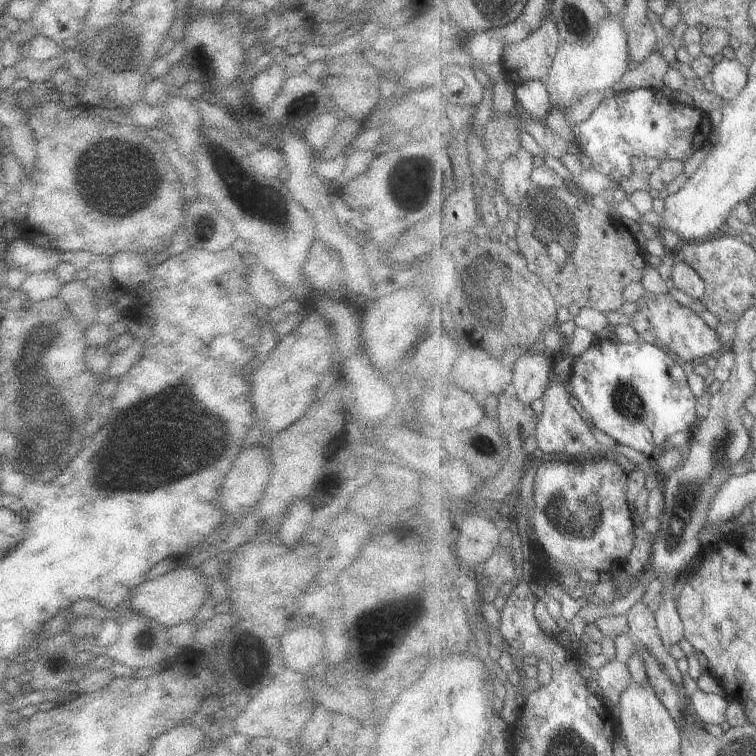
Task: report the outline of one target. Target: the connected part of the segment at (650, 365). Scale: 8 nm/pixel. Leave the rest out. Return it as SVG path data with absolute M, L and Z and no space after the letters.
M597 338L589 349L575 357L568 382L572 396L580 401L584 412L588 412L590 423L595 428L612 436L618 443L654 457L656 448L662 444L666 446L673 434L682 430L690 431L698 424L698 396L692 392L688 376L686 368L657 344L644 342L640 338L631 344Z

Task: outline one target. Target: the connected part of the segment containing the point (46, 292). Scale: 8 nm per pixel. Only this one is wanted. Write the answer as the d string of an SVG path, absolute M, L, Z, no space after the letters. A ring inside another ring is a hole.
M56 271L39 272L32 276L14 278L15 286L26 293L33 301L43 301L58 297L64 288L65 280L62 280Z

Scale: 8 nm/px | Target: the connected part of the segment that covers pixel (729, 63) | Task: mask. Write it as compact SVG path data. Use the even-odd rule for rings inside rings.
M724 58L711 72L713 86L720 97L727 101L738 98L750 82L750 67L738 59Z

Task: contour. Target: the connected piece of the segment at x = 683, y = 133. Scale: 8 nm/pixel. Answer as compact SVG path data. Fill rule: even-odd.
M634 89L619 91L612 98L605 98L598 105L591 117L580 124L572 124L573 134L576 134L577 152L583 152L590 157L594 169L606 174L610 179L624 182L634 176L634 172L641 166L647 167L667 158L686 160L692 158L696 152L705 148L710 140L712 122L710 114L700 107L689 107L676 101L663 89Z

